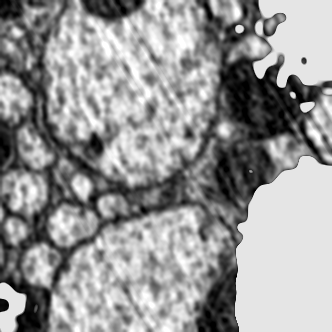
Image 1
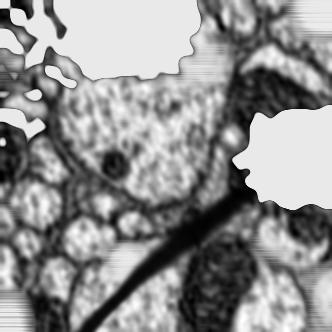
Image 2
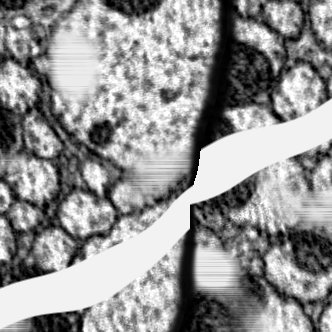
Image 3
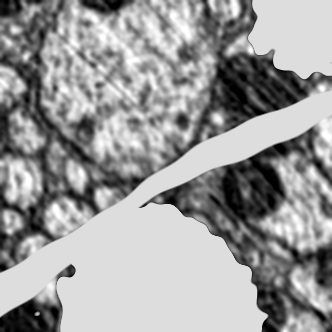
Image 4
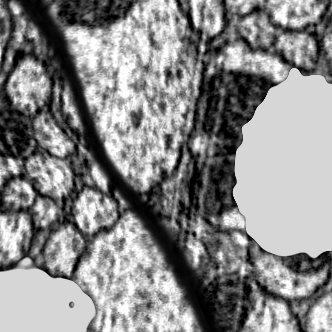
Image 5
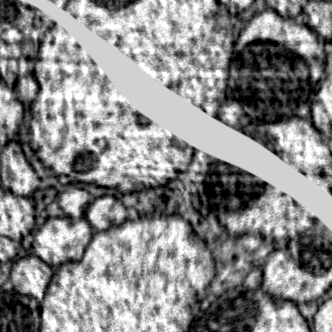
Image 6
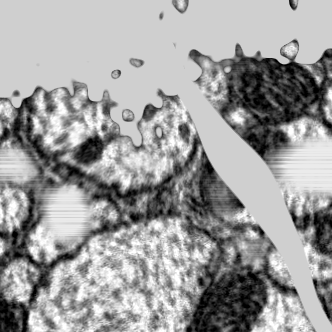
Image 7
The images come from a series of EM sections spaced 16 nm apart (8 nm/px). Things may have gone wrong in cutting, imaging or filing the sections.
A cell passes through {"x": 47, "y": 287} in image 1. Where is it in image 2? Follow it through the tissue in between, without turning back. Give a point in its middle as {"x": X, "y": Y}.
{"x": 57, "y": 279}

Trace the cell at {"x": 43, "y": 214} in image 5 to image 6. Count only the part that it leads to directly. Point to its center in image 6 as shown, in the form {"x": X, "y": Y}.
{"x": 3, "y": 250}

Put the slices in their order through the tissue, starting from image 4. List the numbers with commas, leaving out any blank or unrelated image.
4, 1, 5, 7, 3, 6, 2

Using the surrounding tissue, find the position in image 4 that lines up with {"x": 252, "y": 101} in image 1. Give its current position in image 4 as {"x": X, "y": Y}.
{"x": 248, "y": 92}

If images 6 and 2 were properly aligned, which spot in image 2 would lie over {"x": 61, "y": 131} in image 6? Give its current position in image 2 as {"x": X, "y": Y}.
{"x": 90, "y": 129}

